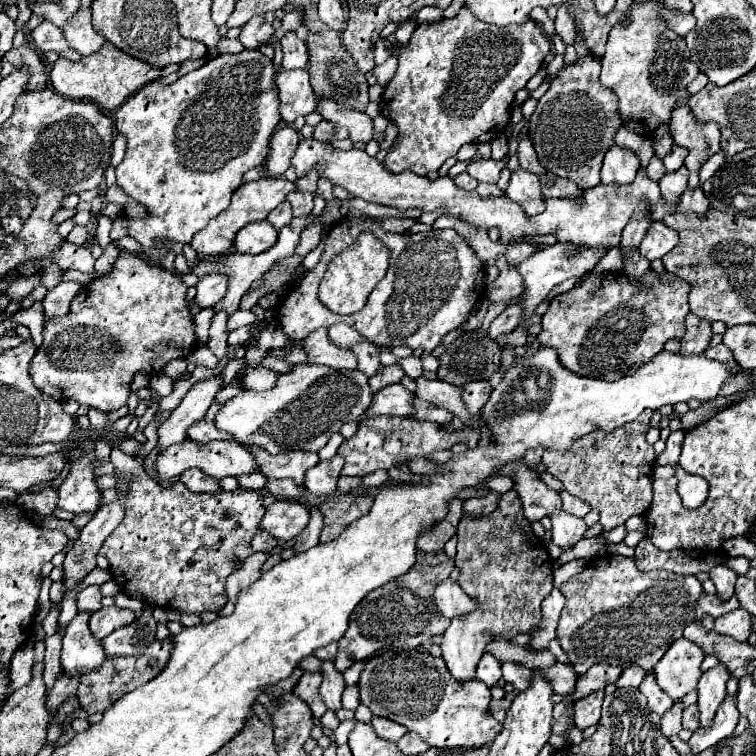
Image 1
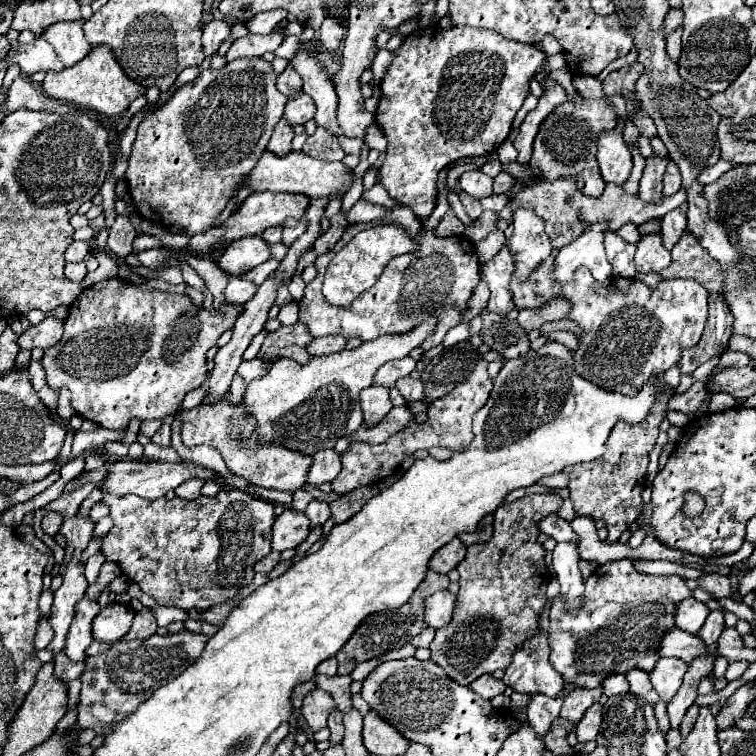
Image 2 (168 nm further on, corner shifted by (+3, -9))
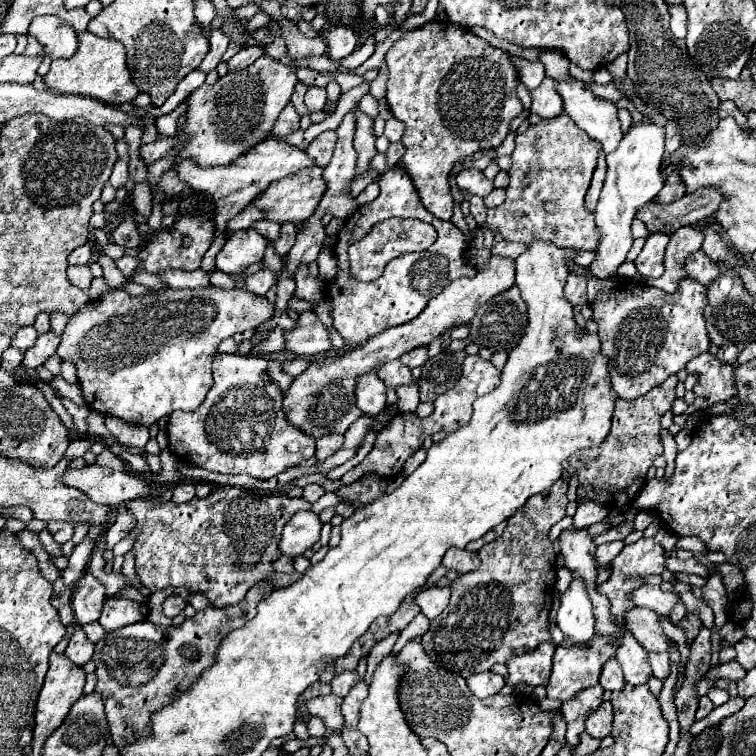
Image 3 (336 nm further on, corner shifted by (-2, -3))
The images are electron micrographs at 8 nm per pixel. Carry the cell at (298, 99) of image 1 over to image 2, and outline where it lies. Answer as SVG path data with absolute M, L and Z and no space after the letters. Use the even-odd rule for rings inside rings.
M301 93L295 99L289 99L285 105L285 119L291 125L299 125L299 123L305 125L309 119L313 119L313 115L315 115L315 103L305 93Z

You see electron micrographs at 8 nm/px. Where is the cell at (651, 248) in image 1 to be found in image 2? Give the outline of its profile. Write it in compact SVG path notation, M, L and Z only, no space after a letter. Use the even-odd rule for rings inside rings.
M659 233L643 235L637 243L635 267L639 273L659 273L671 263L671 253L663 247Z

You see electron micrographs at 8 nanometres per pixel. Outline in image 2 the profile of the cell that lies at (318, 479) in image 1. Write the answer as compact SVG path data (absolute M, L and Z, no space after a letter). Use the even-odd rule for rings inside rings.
M323 449L317 451L313 457L313 465L309 469L309 483L319 487L321 483L333 481L341 471L339 453L335 449Z

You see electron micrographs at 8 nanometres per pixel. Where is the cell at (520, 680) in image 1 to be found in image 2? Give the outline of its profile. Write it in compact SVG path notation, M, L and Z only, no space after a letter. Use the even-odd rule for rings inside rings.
M531 695L531 703L527 705L529 725L537 731L539 737L545 737L551 729L551 723L559 717L561 699L553 699L547 695Z

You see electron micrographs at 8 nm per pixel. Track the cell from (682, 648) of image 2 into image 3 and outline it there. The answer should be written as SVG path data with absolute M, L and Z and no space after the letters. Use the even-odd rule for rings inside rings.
M636 607L630 609L630 613L624 615L624 619L628 621L630 633L646 651L670 651L672 641L662 631L662 621L658 613L652 613L644 607Z

